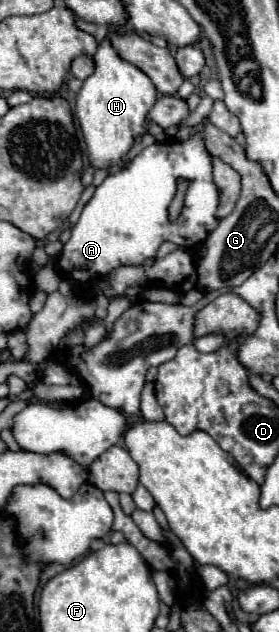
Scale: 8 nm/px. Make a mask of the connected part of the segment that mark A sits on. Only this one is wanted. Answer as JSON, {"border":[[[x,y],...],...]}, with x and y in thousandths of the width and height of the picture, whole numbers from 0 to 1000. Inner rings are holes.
{"border":[[[713,212],[670,225],[556,225],[491,244],[448,269],[384,278],[369,291],[348,294],[204,408],[204,430],[276,446],[319,446],[348,437],[384,437],[427,421],[513,418],[556,405],[591,380],[656,392],[706,392],[778,358],[778,323],[785,301],[771,301],[756,282],[756,247],[728,244]],[[642,285],[670,285],[677,291],[656,332],[642,345],[613,351],[599,329],[634,304]]]}

